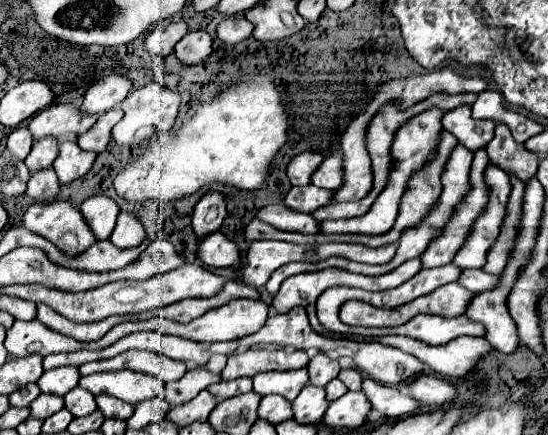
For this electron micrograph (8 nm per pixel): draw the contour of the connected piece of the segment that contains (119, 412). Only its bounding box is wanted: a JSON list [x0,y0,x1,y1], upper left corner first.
[96,395,134,419]

